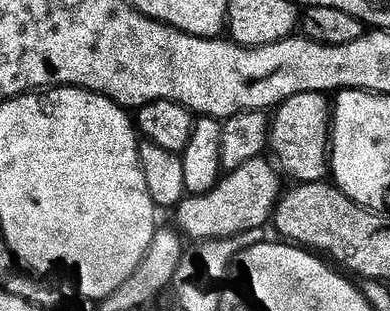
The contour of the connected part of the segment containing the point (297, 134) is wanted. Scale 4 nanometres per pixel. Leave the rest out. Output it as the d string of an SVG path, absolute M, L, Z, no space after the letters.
M300 93L282 101L272 114L268 133L276 166L300 184L324 180L329 173L332 123L331 101L324 93Z

